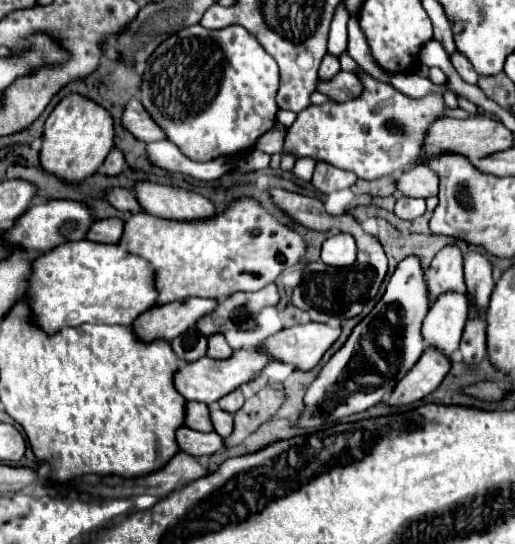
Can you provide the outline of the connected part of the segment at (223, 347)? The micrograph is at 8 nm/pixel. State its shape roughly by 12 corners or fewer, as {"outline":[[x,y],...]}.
{"outline":[[221,333],[209,337],[207,357],[227,359],[231,347]]}

